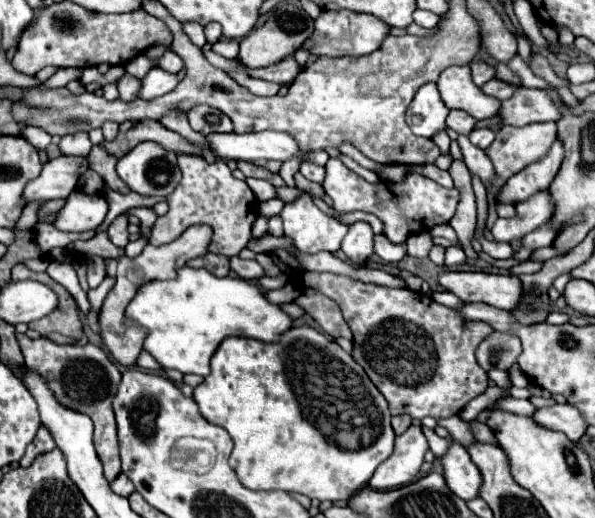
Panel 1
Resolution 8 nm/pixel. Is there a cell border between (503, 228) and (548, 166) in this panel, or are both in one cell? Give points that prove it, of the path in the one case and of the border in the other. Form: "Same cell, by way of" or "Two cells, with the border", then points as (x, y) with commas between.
Two cells, with the border (516, 206), (520, 202), (535, 196), (538, 192), (547, 190)

